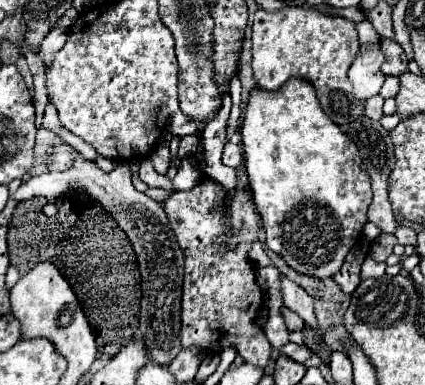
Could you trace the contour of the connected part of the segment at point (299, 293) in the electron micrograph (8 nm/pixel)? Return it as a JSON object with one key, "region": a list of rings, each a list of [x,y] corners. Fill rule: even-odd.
{"region":[[[280,275],[280,291],[282,291],[284,305],[288,309],[296,311],[306,321],[306,325],[318,329],[318,323],[316,323],[316,317],[314,317],[314,307],[312,307],[312,297],[310,295],[300,285],[296,285],[294,281],[290,281],[286,275]]]}

